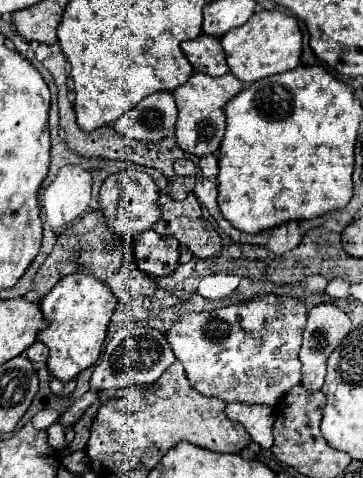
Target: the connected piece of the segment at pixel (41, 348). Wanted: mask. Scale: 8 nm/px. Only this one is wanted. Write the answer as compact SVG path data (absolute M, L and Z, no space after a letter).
M36 341L28 351L26 351L26 355L28 355L28 359L32 359L32 363L46 363L46 359L48 359L48 347L44 345L44 343L40 343L40 341Z

